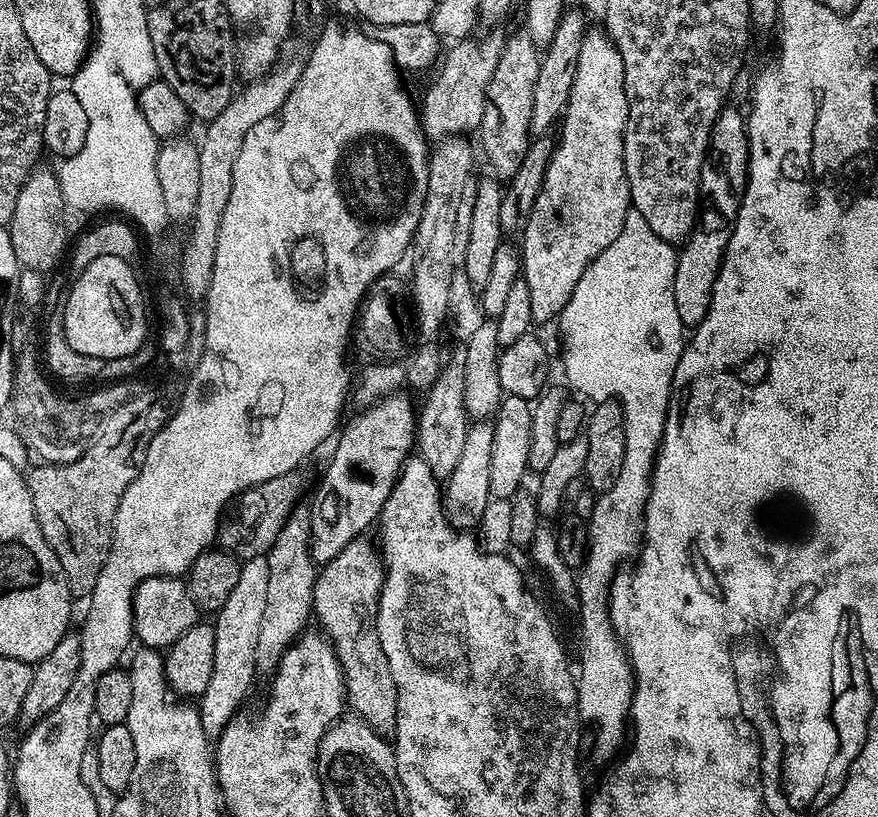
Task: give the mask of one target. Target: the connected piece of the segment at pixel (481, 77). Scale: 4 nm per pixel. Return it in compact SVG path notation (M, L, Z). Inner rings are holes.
M500 30L489 31L487 35L481 44L472 44L471 39L466 39L453 43L449 52L447 49L439 65L440 73L425 90L424 105L421 103L418 108L424 135L429 141L439 142L447 140L449 136L459 136L467 133L467 128L479 129L484 113L480 95L486 94L486 86L490 86L494 66L498 66L498 58L506 39L505 33L500 33Z

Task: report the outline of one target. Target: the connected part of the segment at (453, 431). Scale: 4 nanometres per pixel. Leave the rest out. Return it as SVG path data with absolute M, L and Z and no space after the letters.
M461 365L443 367L438 378L427 389L426 402L421 403L417 413L417 451L432 470L437 479L446 480L458 464L462 454L463 443L470 427L465 414L463 387L465 372Z

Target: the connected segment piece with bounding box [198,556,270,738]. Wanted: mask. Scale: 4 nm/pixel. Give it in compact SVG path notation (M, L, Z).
M267 556L250 558L240 565L238 582L226 606L215 613L214 627L214 674L206 690L198 697L198 707L202 718L202 730L209 738L218 738L231 720L241 711L244 699L258 679L254 650L258 650L258 634L262 627L262 614L266 607L266 586L270 579L270 566Z

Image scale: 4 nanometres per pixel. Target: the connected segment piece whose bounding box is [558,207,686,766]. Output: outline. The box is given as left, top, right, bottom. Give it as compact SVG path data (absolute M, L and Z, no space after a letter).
M629 207L622 234L618 234L618 238L614 238L614 242L610 242L610 246L606 246L606 250L602 250L602 254L598 254L598 258L594 258L590 266L586 266L582 278L578 278L578 286L574 286L574 294L570 294L570 302L566 302L558 317L558 325L564 331L565 378L576 388L612 388L611 395L622 406L626 426L626 454L622 457L622 470L618 470L614 486L596 497L594 516L586 521L587 556L575 577L576 603L578 611L580 610L580 668L578 664L576 709L585 725L592 724L592 760L596 764L605 764L604 766L611 765L625 747L634 687L632 663L628 660L620 639L616 637L608 613L612 578L616 575L618 566L627 565L642 547L648 486L652 468L656 465L656 452L664 437L668 403L672 400L674 370L682 358L686 343L686 329L682 318L678 318L678 306L674 306L677 255L677 249L658 238L658 234L650 230L646 218L642 218L636 208Z

